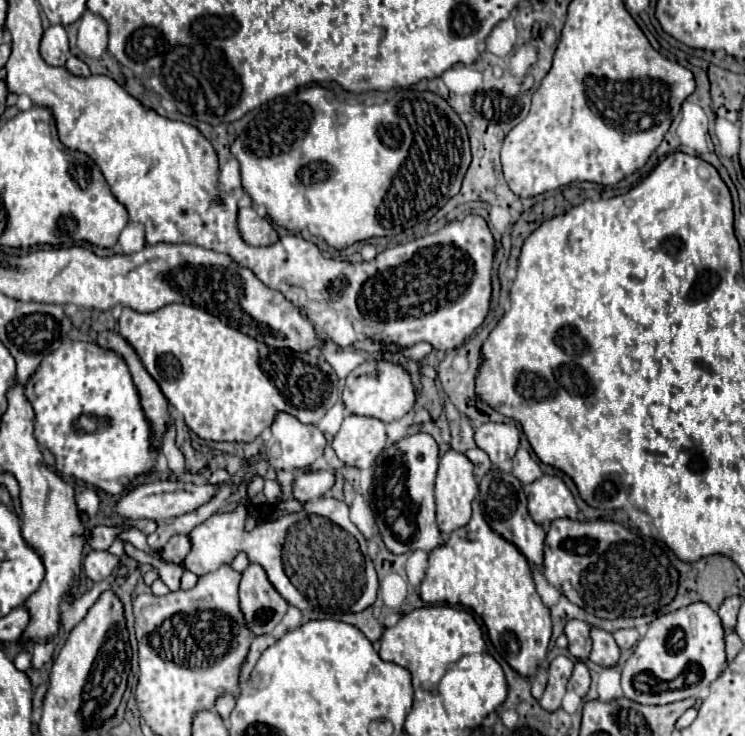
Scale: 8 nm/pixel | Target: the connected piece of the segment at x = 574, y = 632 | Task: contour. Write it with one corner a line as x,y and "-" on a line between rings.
581,620
567,622
565,634
569,638
569,652
571,652
571,656
575,656
579,660
587,660
589,658
589,652
591,652
589,632
591,632
591,626
587,622
581,622

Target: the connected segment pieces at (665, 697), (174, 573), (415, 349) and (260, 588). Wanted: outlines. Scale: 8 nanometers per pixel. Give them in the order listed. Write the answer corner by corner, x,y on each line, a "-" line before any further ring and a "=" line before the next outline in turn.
703,602
659,616
651,622
647,634
637,642
635,652
625,662
621,676
625,698
639,704
663,706
691,696
703,696
727,664
723,634
719,616
=
157,562
153,568
159,572
161,580
169,586
170,591
174,592
180,589
180,580
183,572
181,566
177,566
177,564
163,564
163,562
=
417,342
415,346
405,348
405,350
403,350
403,356
405,356
407,360
423,360
431,350
433,350
433,348
431,348
427,342
=
249,564
243,570
239,600
245,624
253,638
269,634
281,622
289,606
271,586
265,570
259,564

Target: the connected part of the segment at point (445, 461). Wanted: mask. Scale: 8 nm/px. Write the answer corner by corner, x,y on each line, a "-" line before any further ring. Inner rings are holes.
449,448
439,460
439,472
437,472
437,480
435,480
437,524
439,524
443,534
451,534
451,532
455,532
457,528
461,528
469,522
471,504
473,504
477,492
479,492
479,488
477,488
477,482
475,482
471,460
465,454

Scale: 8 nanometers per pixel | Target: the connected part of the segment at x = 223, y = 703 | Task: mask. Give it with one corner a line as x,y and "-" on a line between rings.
225,694
225,696
219,696
217,702
215,702
215,712
221,714
223,720
229,718
231,710
233,710
233,704
235,704
235,698
231,694

